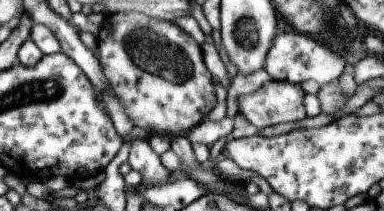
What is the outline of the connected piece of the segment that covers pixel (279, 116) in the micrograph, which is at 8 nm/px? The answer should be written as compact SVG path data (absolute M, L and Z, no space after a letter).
M266 81L255 86L252 94L238 96L239 112L258 129L284 122L295 122L306 117L304 106L302 106L304 94L305 92L302 92L296 83Z

